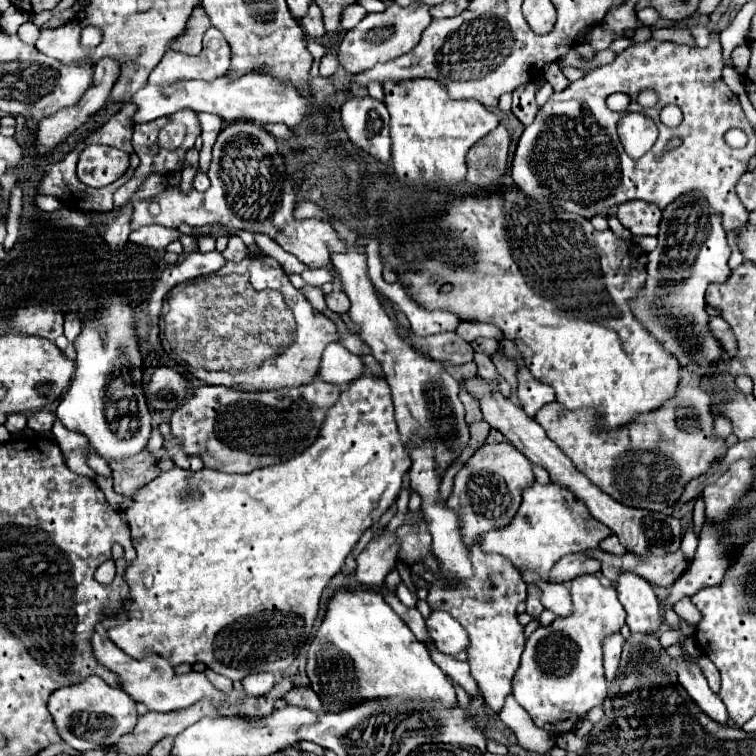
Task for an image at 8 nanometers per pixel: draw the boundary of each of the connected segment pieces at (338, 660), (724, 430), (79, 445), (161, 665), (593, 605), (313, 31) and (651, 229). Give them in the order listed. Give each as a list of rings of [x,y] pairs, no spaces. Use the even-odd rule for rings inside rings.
[[[336,591],[336,595],[328,603],[328,611],[316,633],[316,639],[308,649],[306,673],[312,689],[318,693],[324,705],[324,711],[332,713],[362,705],[364,701],[390,697],[410,701],[440,701],[444,709],[454,709],[458,705],[454,683],[450,681],[450,677],[440,671],[436,663],[432,663],[424,643],[416,643],[416,639],[412,639],[412,631],[404,627],[404,621],[392,611],[392,607],[388,607],[388,603],[378,591]]]
[[[716,417],[712,433],[714,433],[716,437],[722,437],[722,439],[724,439],[724,437],[728,437],[728,435],[732,433],[732,425],[728,423],[728,419],[720,419],[720,417]]]
[[[60,419],[54,421],[52,435],[54,435],[60,451],[64,451],[66,463],[74,473],[80,473],[80,475],[90,477],[90,479],[98,477],[86,463],[88,461],[88,437],[86,435],[66,429]]]
[[[98,633],[92,637],[92,647],[94,647],[94,655],[96,655],[98,663],[112,669],[120,677],[122,689],[134,701],[144,703],[150,711],[162,711],[162,713],[164,711],[178,711],[178,709],[186,709],[202,699],[208,699],[216,707],[222,707],[226,701],[226,693],[212,687],[212,683],[208,683],[204,673],[190,671],[186,675],[176,675],[174,669],[170,667],[170,663],[152,651],[148,651],[142,659],[134,659],[134,657],[128,657],[124,651],[120,651],[108,637],[100,637]]]
[[[590,573],[578,575],[572,581],[570,595],[572,595],[572,613],[566,617],[556,617],[550,625],[538,627],[528,637],[522,653],[522,663],[512,681],[512,695],[518,701],[518,705],[524,707],[526,713],[532,717],[532,721],[540,729],[546,729],[548,733],[572,731],[574,725],[580,719],[584,719],[592,707],[604,705],[604,699],[608,697],[608,685],[602,667],[602,643],[606,637],[620,633],[620,629],[626,625],[626,611],[622,609],[616,597],[616,589],[602,587],[596,575]]]
[[[316,3],[310,5],[308,13],[300,19],[300,23],[302,23],[302,27],[304,27],[304,31],[306,31],[306,35],[308,35],[310,39],[320,39],[320,37],[324,35],[322,15],[320,15],[320,9],[316,7]]]
[[[632,201],[618,207],[616,217],[632,235],[656,235],[660,225],[660,209],[652,203]]]

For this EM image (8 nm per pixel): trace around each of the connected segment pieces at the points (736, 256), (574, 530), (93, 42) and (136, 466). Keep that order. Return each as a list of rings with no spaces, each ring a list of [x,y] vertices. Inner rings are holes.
[[[730,231],[728,233],[728,245],[730,245],[730,249],[732,249],[732,255],[730,255],[730,267],[734,269],[736,265],[740,265],[742,261],[744,261],[744,257],[742,257],[742,253],[740,253],[740,249],[738,249],[738,245],[736,245],[736,233],[734,231]]]
[[[535,481],[524,491],[522,505],[512,523],[504,529],[484,533],[480,547],[484,553],[504,555],[520,573],[536,573],[548,583],[550,569],[560,557],[582,549],[596,549],[608,535],[610,529],[600,525],[582,503],[576,503],[576,497],[568,489],[552,482],[541,485]]]
[[[88,26],[84,31],[82,31],[82,39],[80,39],[80,45],[84,49],[92,49],[99,45],[102,39],[100,30],[96,27]]]
[[[142,451],[142,455],[136,455],[136,459],[126,459],[122,463],[110,463],[112,475],[114,475],[114,489],[124,495],[136,493],[140,487],[150,483],[160,471],[156,467],[158,457],[148,455],[148,451]],[[130,477],[130,483],[126,481]],[[134,477],[142,477],[142,483],[134,483]]]

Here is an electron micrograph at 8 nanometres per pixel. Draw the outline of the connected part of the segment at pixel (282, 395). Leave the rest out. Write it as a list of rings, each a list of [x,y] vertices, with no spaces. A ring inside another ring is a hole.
[[[314,379],[308,385],[300,385],[292,389],[276,389],[276,391],[260,391],[260,393],[200,385],[190,389],[182,405],[174,411],[170,419],[172,433],[164,435],[164,441],[170,441],[172,437],[180,439],[182,441],[180,449],[186,455],[200,457],[204,465],[210,469],[224,471],[224,473],[250,473],[258,467],[276,465],[286,459],[292,459],[308,445],[312,445],[312,441],[316,439],[316,431],[324,421],[326,409],[330,407],[330,403],[336,403],[338,393],[340,393],[338,385],[332,385],[320,379]]]

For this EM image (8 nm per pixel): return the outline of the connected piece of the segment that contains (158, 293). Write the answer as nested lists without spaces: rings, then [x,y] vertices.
[[[212,251],[212,253],[188,253],[184,255],[184,259],[176,265],[170,265],[160,281],[156,283],[154,291],[152,291],[152,297],[150,297],[150,303],[148,303],[148,311],[150,311],[150,333],[148,333],[148,345],[156,351],[156,347],[160,345],[160,339],[158,339],[158,315],[160,315],[160,309],[162,309],[162,299],[164,295],[184,283],[184,281],[192,281],[196,277],[208,277],[212,273],[216,273],[222,265],[226,263],[226,259],[218,253],[218,251]]]

